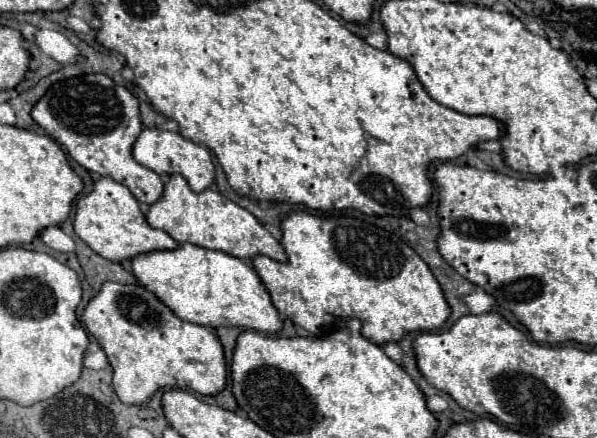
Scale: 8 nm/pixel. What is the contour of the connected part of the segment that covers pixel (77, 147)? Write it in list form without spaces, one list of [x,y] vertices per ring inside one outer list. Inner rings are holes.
[[[87,74],[53,84],[33,106],[31,116],[85,170],[125,184],[141,204],[151,206],[163,198],[163,178],[141,166],[131,152],[143,130],[139,100],[125,86],[115,84],[109,76]]]

